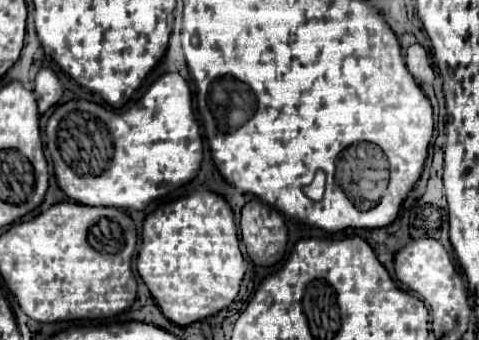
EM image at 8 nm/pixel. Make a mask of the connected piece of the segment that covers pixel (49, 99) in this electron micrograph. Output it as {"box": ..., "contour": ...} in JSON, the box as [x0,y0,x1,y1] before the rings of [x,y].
{"box":[34,68,64,114],"contour":[[[42,68],[36,74],[36,80],[34,80],[34,96],[36,96],[36,102],[38,102],[40,114],[44,114],[54,104],[58,104],[58,100],[62,98],[62,92],[64,92],[62,90],[62,84],[60,84],[58,76],[50,68]]]}

